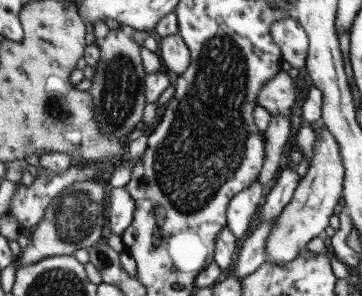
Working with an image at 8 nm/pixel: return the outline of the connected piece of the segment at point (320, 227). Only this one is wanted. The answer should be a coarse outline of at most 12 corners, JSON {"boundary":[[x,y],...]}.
{"boundary":[[324,126],[306,174],[265,238],[290,262],[323,235],[341,197],[339,148]]}

